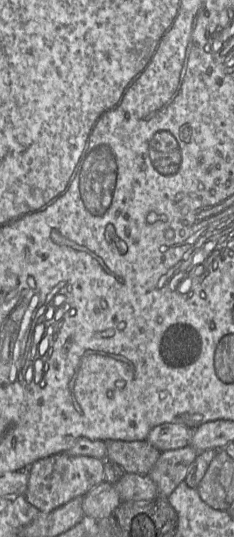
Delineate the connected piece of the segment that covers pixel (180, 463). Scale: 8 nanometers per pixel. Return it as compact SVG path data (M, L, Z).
M191 445L161 452L148 476L157 485L159 496L168 498L184 481L199 452Z

